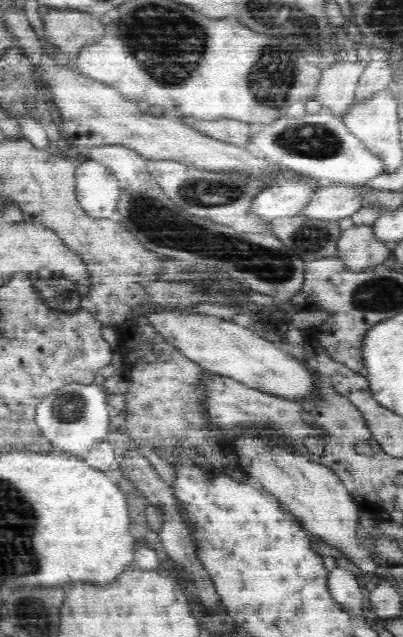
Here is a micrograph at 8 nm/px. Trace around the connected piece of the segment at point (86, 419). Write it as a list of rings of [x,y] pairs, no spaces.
[[[71,382],[50,392],[39,402],[35,412],[35,422],[41,434],[53,442],[55,448],[63,450],[63,453],[84,458],[93,444],[106,439],[109,432],[110,416],[105,392],[105,388],[93,382]]]

